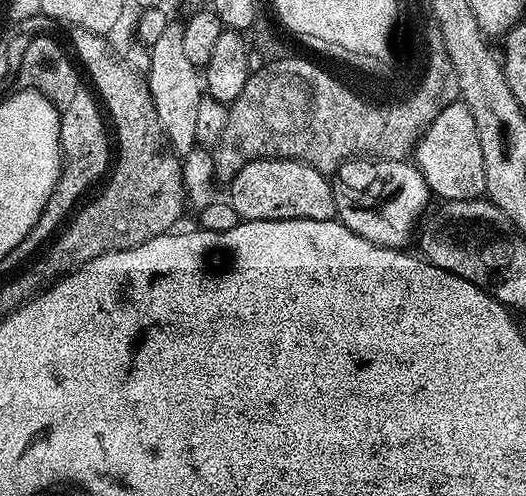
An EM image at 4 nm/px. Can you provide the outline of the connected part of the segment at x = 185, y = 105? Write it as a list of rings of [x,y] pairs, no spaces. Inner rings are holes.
[[[170,20],[166,24],[162,36],[154,40],[150,48],[150,72],[146,76],[148,91],[154,100],[154,112],[158,112],[158,124],[162,124],[162,132],[166,136],[172,153],[185,156],[197,149],[196,131],[198,121],[198,104],[206,97],[204,79],[201,71],[186,57],[182,45],[184,22]]]

